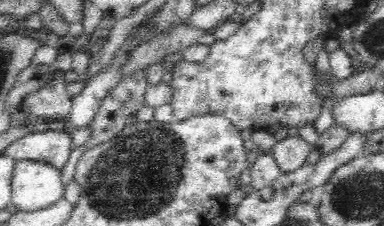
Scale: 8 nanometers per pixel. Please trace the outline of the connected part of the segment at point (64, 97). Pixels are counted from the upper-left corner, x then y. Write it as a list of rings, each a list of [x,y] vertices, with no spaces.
[[[59,70],[54,72],[53,80],[41,89],[27,94],[21,102],[21,107],[28,113],[41,116],[47,122],[68,120],[72,96],[67,93],[63,73]]]

